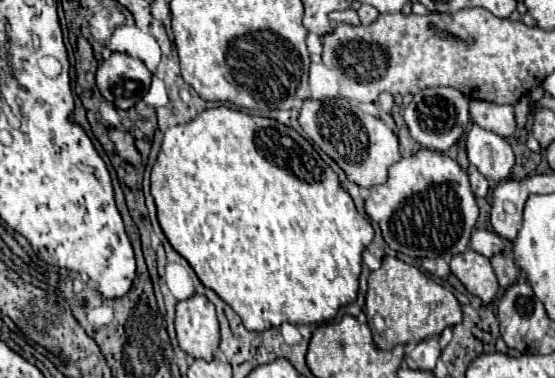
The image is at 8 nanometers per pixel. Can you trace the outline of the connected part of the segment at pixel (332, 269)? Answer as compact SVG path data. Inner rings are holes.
M219 106L219 108L203 110L191 122L165 130L161 152L151 170L151 194L157 204L159 224L165 232L169 244L191 264L191 268L195 270L195 274L203 282L203 286L217 292L217 296L241 316L243 326L247 330L263 332L267 328L277 328L283 322L289 322L289 324L329 322L335 318L335 314L339 312L341 306L355 302L357 280L361 274L361 254L371 244L375 230L369 224L369 220L357 212L353 198L341 188L339 178L333 172L333 168L317 154L313 144L309 140L305 140L297 130L293 130L277 120L271 120L271 118L245 114L237 108Z

